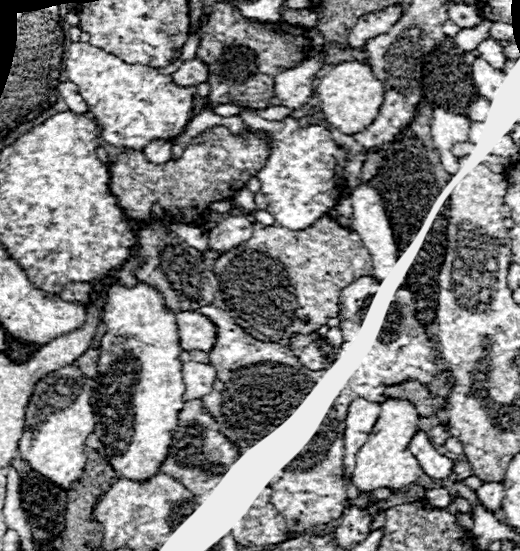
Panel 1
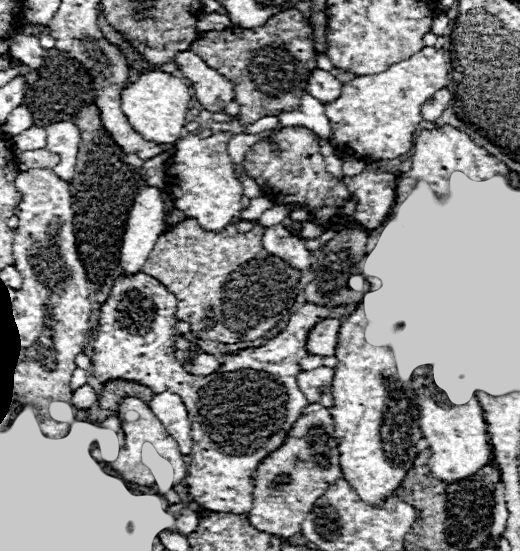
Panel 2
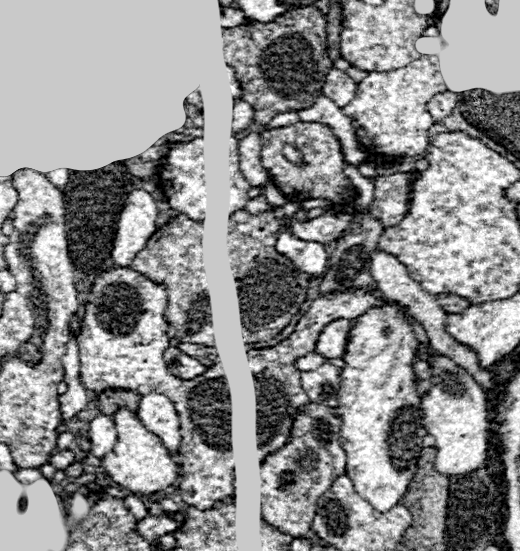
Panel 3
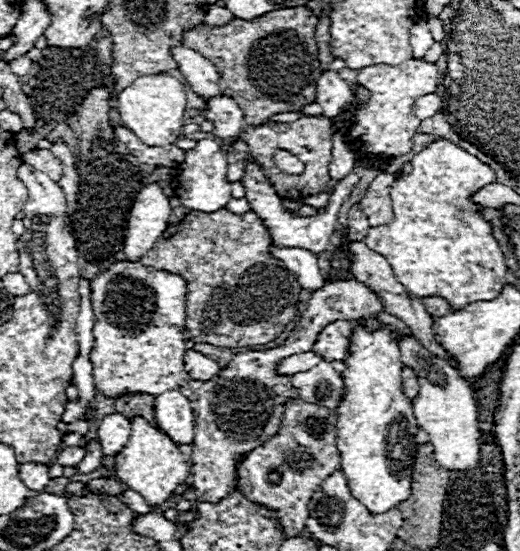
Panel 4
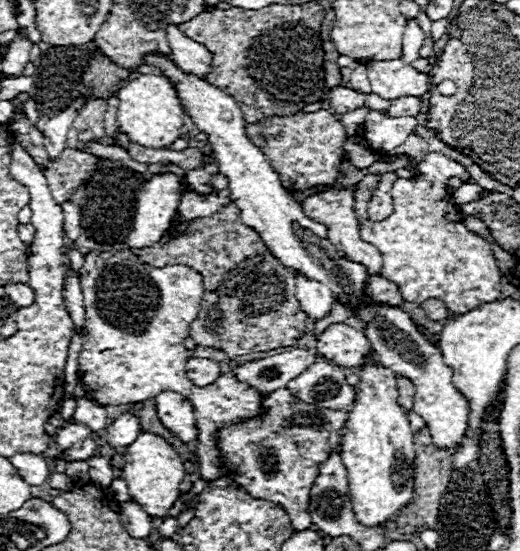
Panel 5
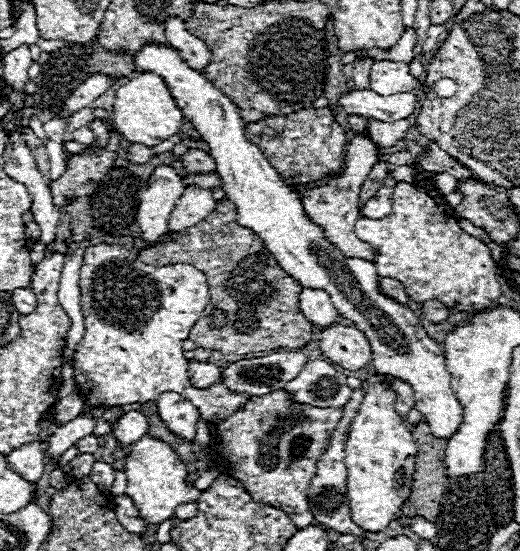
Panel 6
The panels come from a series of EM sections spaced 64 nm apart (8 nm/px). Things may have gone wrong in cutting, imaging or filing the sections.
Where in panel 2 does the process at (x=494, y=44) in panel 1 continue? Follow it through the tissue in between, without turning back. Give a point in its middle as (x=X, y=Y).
(x=0, y=78)

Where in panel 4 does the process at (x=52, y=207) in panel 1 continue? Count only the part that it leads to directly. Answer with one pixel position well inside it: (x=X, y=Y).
(x=437, y=244)

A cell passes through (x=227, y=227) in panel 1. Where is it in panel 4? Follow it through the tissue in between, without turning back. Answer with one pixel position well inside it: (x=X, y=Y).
(x=301, y=263)

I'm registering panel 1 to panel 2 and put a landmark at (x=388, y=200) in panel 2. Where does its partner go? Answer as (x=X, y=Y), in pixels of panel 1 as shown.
(x=119, y=190)

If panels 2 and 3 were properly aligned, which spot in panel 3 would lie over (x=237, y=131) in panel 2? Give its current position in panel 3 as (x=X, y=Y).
(x=250, y=130)

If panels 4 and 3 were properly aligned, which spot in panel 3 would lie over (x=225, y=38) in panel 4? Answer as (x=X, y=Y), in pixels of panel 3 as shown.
(x=240, y=37)

